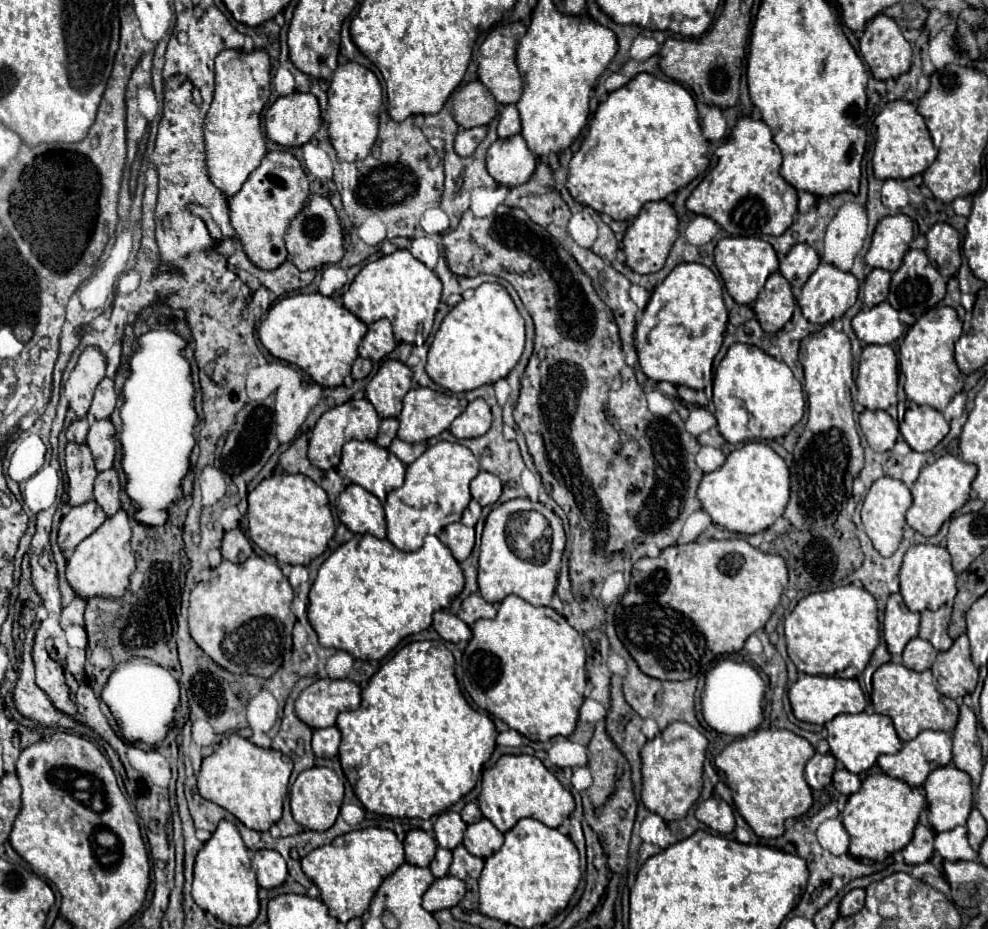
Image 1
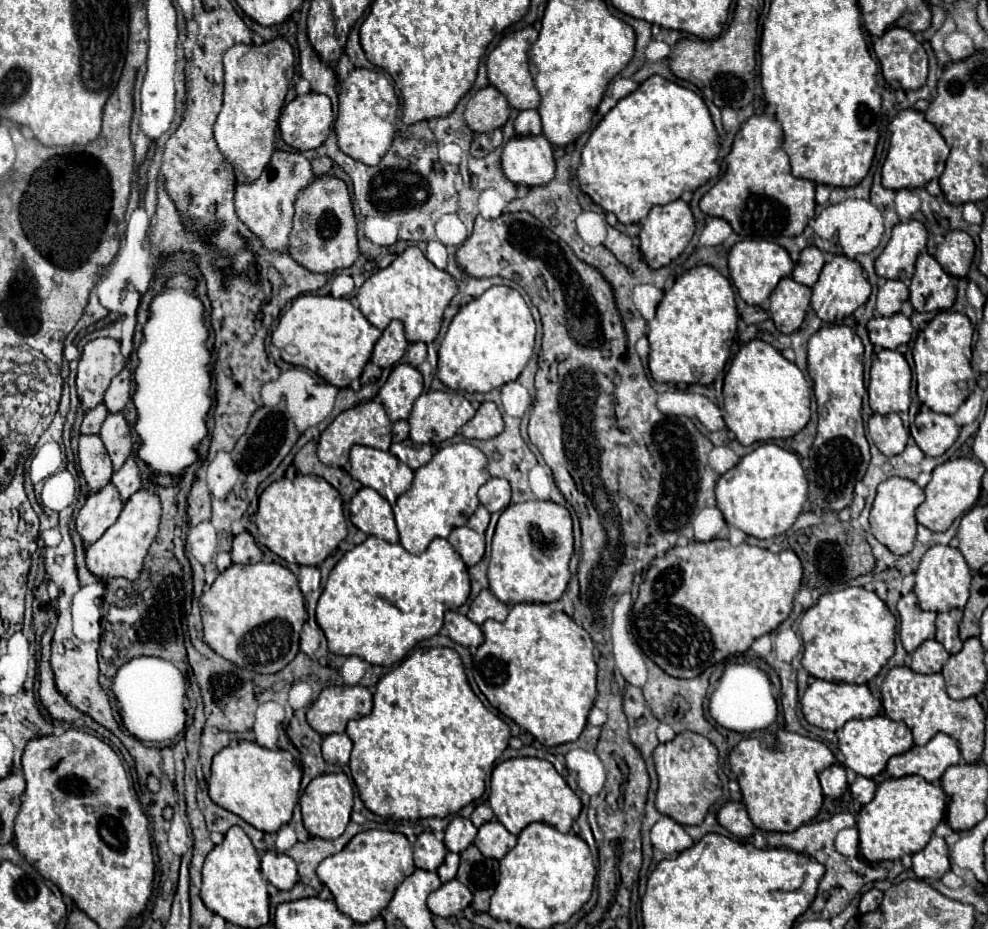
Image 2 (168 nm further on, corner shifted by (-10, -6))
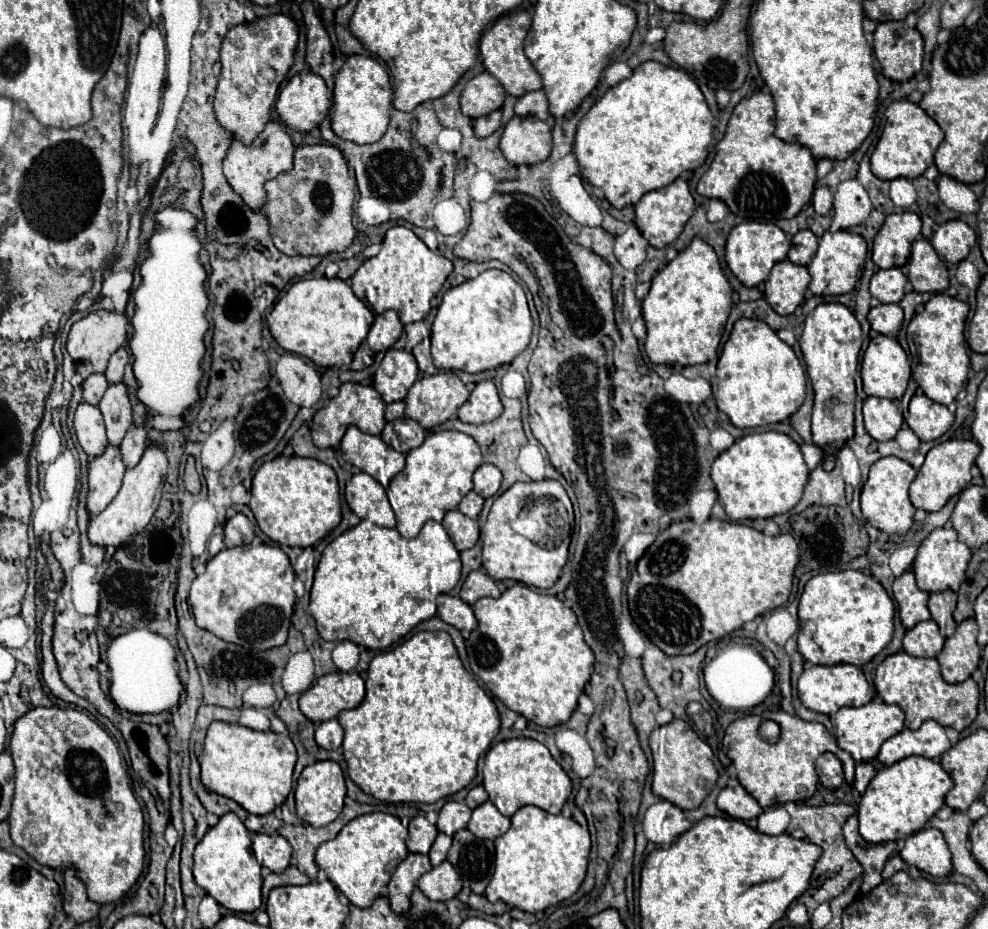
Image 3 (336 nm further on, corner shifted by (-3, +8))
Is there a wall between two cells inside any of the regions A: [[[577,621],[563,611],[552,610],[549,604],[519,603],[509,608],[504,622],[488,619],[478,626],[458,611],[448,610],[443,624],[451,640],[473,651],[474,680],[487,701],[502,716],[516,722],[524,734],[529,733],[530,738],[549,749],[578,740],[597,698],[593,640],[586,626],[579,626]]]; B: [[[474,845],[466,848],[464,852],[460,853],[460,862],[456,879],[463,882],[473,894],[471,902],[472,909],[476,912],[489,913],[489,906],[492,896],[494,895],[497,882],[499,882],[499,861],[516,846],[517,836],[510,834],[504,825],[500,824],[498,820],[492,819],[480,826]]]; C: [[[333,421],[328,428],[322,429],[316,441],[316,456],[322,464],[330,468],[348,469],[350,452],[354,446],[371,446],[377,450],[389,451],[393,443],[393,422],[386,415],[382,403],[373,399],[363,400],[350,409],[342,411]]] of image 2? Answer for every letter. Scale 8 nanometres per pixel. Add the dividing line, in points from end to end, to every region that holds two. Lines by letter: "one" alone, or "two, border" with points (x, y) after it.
A: two, border (481, 626), (483, 640), (472, 650)
B: two, border (475, 845), (486, 857), (492, 857), (498, 861)
C: one

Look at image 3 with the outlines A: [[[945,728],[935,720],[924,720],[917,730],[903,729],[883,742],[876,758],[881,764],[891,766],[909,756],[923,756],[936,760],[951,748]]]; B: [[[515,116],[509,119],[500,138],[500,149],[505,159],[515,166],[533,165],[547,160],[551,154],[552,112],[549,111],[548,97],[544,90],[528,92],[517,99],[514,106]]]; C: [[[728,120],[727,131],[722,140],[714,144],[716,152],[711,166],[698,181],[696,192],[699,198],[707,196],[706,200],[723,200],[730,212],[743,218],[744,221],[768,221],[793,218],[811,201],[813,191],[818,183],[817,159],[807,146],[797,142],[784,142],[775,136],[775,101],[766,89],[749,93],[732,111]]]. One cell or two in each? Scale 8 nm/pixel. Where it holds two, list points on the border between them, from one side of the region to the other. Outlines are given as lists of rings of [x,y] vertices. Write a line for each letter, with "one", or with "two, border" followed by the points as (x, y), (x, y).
A: one
B: two, border (515, 115), (534, 115), (550, 122)
C: one

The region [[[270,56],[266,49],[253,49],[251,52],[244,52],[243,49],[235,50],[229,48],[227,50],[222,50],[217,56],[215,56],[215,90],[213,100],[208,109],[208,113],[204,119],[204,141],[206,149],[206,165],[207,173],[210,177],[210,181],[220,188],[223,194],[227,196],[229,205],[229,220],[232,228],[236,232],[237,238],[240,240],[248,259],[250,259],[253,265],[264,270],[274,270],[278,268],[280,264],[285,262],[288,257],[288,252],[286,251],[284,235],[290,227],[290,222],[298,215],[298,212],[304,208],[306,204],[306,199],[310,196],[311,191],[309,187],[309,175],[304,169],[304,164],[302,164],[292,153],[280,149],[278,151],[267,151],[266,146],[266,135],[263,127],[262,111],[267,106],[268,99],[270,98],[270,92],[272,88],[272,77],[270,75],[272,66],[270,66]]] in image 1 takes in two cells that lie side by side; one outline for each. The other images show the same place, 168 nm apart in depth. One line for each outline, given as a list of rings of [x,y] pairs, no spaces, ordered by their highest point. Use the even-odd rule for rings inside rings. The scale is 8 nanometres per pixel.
[[[229,48],[215,56],[215,90],[213,100],[204,119],[204,141],[206,149],[207,173],[210,181],[220,188],[223,194],[230,198],[244,185],[248,175],[256,170],[267,153],[266,135],[263,127],[262,111],[267,106],[272,88],[270,75],[270,56],[266,49],[253,49],[244,52],[243,49]]]
[[[280,149],[267,151],[240,191],[227,198],[231,226],[253,265],[272,271],[287,260],[284,235],[310,194],[309,175],[304,164],[292,153]]]

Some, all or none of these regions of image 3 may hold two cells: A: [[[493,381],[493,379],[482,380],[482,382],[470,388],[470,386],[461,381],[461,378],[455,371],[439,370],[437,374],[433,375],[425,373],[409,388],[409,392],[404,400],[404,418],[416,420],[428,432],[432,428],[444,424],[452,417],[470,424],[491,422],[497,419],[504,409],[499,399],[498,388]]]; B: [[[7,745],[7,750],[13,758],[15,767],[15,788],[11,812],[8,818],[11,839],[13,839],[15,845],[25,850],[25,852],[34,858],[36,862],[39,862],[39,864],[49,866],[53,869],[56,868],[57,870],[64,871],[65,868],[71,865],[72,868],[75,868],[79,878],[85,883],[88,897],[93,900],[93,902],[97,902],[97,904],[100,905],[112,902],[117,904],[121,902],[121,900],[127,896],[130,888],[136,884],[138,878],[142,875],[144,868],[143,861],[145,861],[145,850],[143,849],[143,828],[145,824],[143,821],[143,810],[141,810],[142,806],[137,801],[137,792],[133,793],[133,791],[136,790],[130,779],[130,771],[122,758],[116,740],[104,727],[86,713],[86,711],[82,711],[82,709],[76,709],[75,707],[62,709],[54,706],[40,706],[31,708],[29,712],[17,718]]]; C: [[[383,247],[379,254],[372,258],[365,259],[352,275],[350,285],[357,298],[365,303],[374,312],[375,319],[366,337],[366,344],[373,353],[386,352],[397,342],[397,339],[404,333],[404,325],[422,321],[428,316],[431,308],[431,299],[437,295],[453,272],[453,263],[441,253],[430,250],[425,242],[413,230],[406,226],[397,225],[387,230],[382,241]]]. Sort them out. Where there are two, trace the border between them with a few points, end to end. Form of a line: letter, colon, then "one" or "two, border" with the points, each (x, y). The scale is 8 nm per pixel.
A: two, border (471, 388), (468, 397), (455, 413), (456, 416)
B: one
C: two, border (376, 315), (387, 309), (392, 309), (404, 324)

